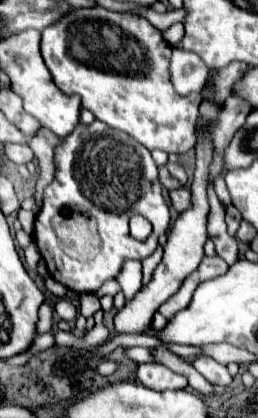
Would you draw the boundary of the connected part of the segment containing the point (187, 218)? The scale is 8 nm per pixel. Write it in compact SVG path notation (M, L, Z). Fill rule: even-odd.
M206 136L198 138L198 144L196 144L196 170L194 170L194 180L192 180L192 186L190 186L190 194L192 194L192 206L182 212L178 216L178 220L172 224L172 230L168 234L168 244L164 246L164 258L162 262L158 264L154 276L152 276L152 282L148 286L144 286L134 300L126 302L126 306L116 314L114 318L114 326L120 334L132 334L132 332L146 332L148 330L148 324L152 322L152 316L154 312L158 310L158 306L162 302L166 302L178 288L180 284L184 282L184 278L188 274L192 274L200 260L204 258L204 244L208 240L208 232L206 232L206 216L208 216L208 196L206 196L206 188L208 188L208 168L210 168L210 162L212 162L212 152L214 152L214 146L208 142Z

